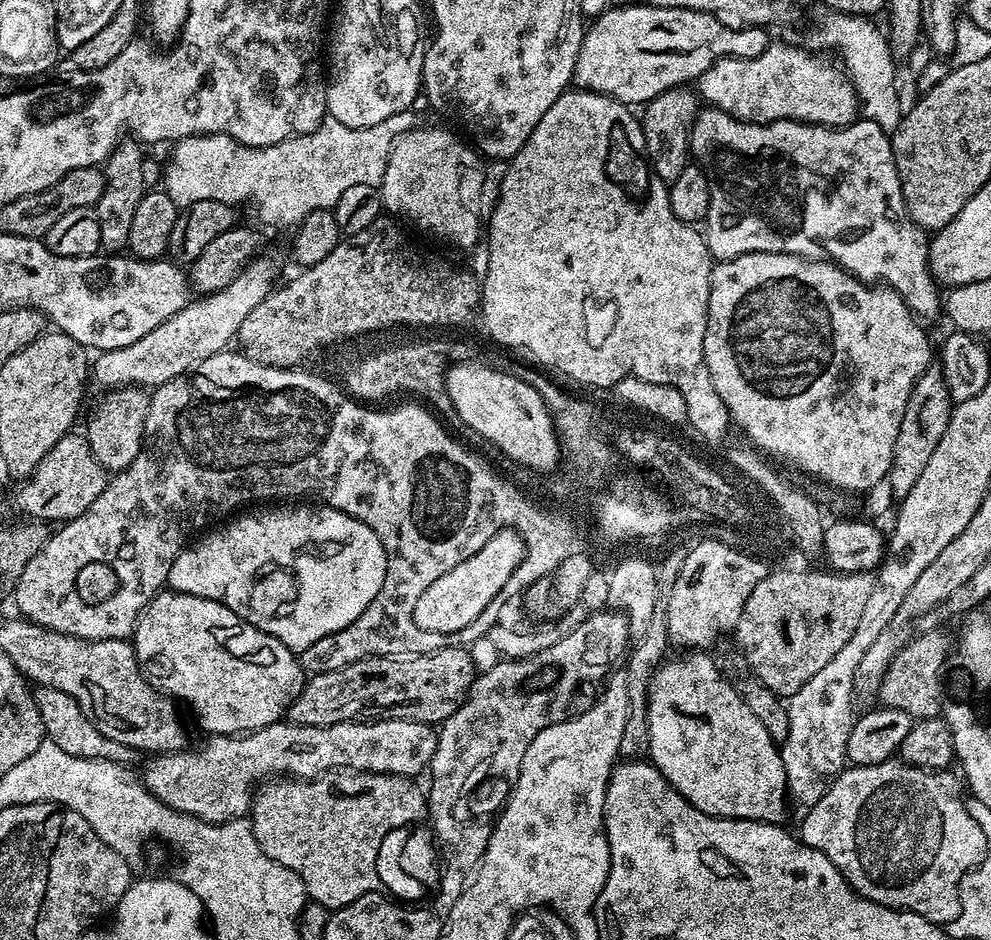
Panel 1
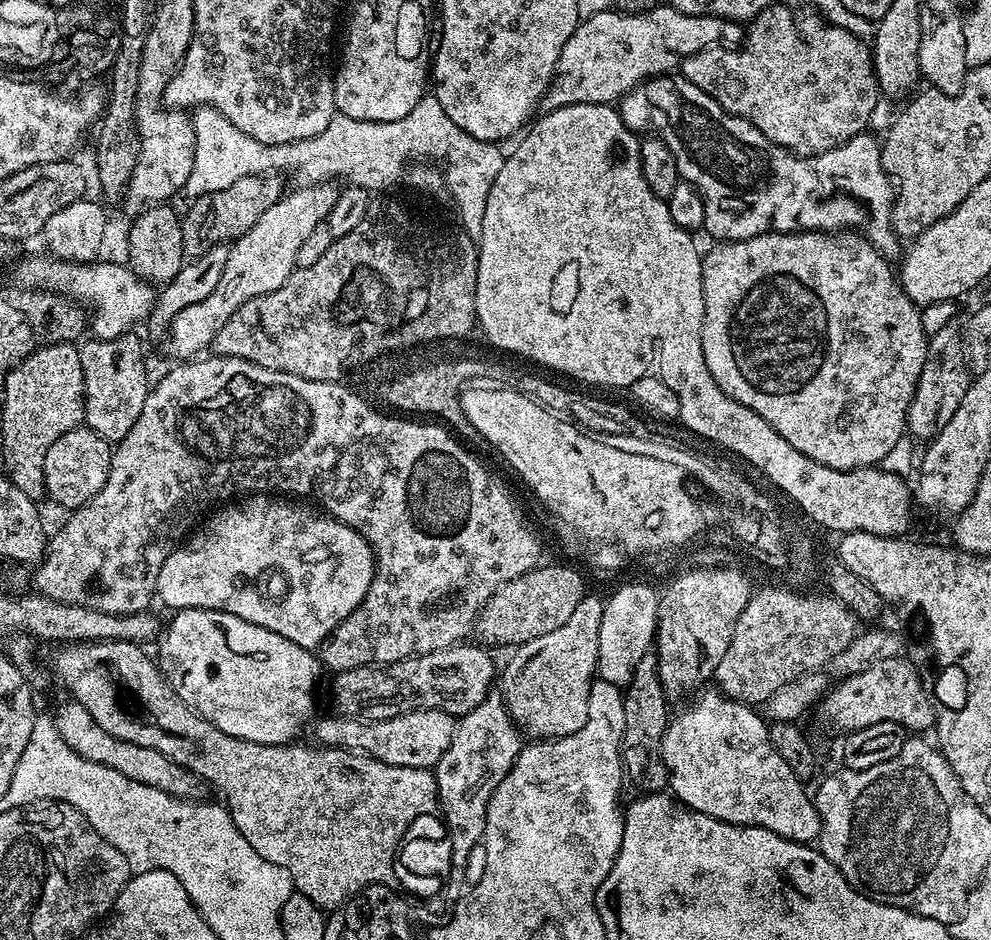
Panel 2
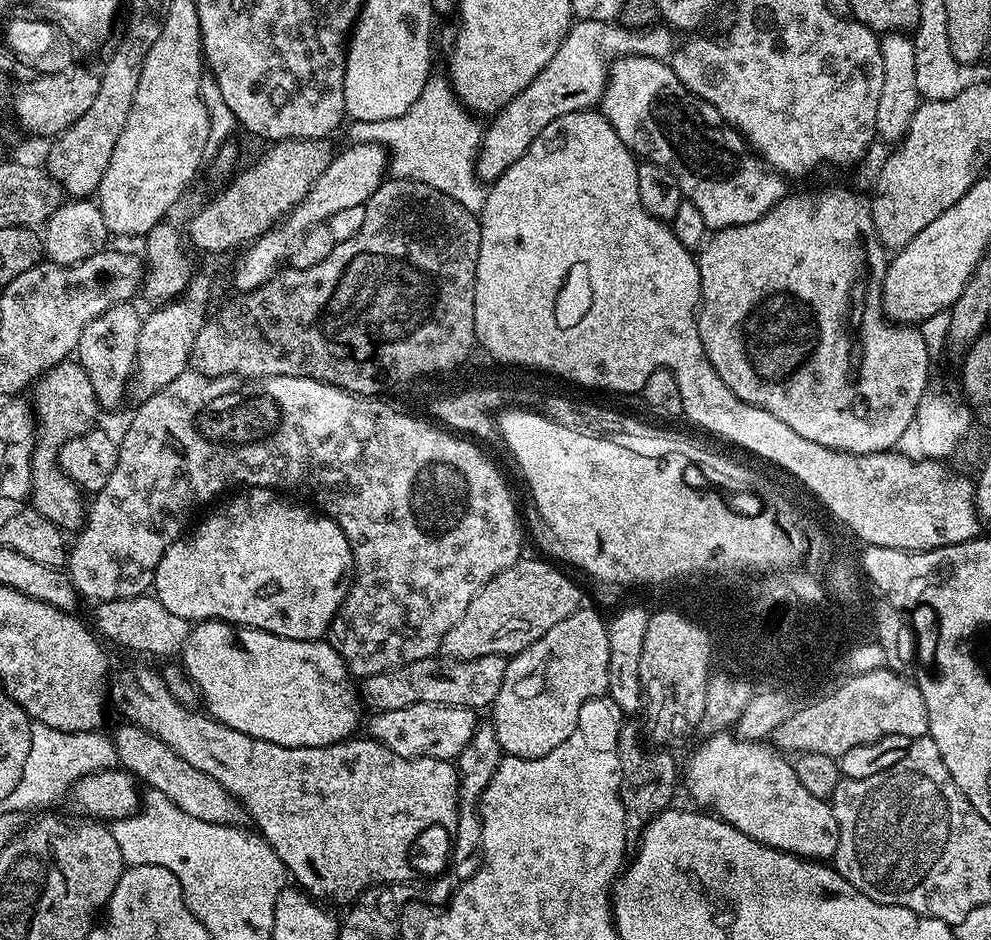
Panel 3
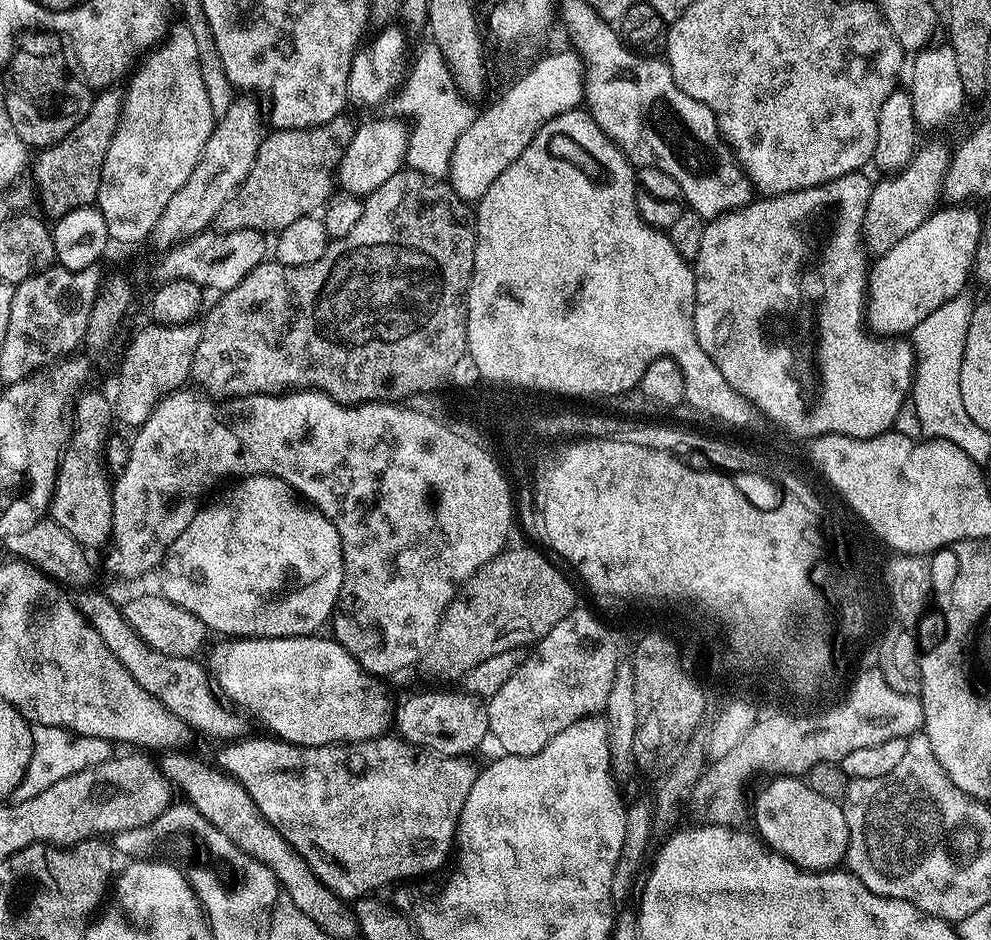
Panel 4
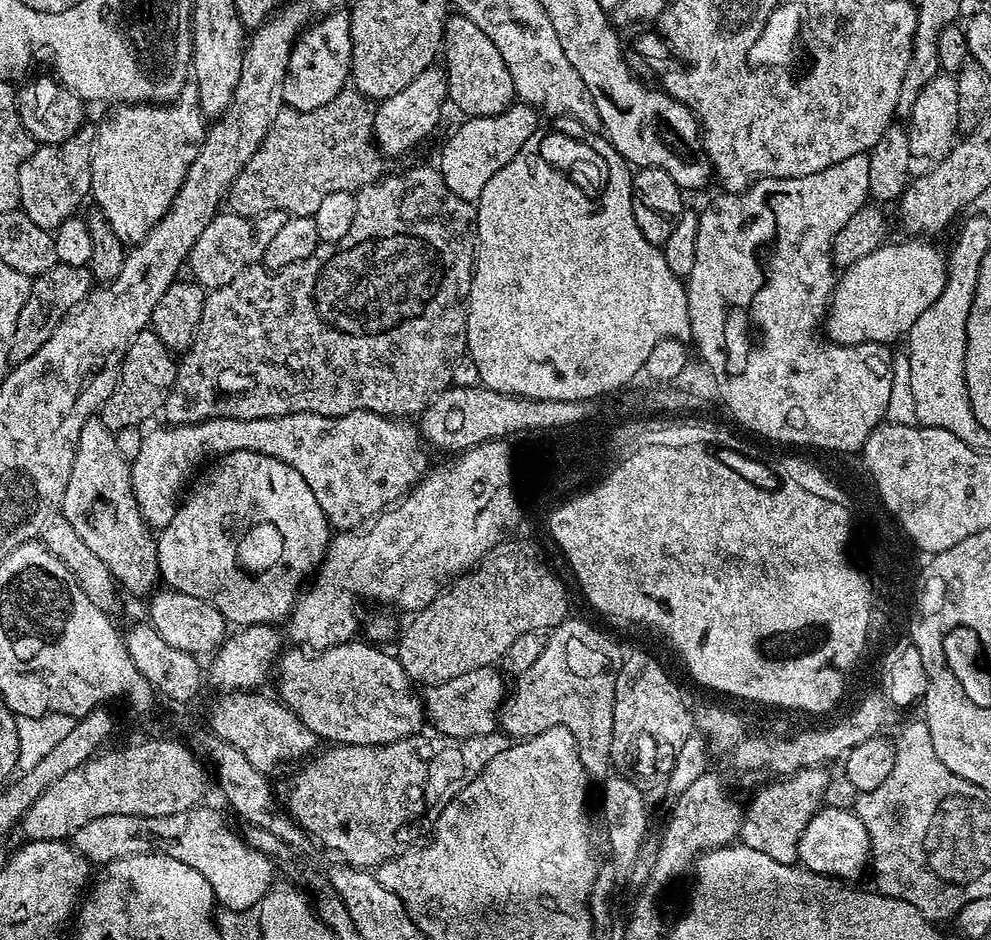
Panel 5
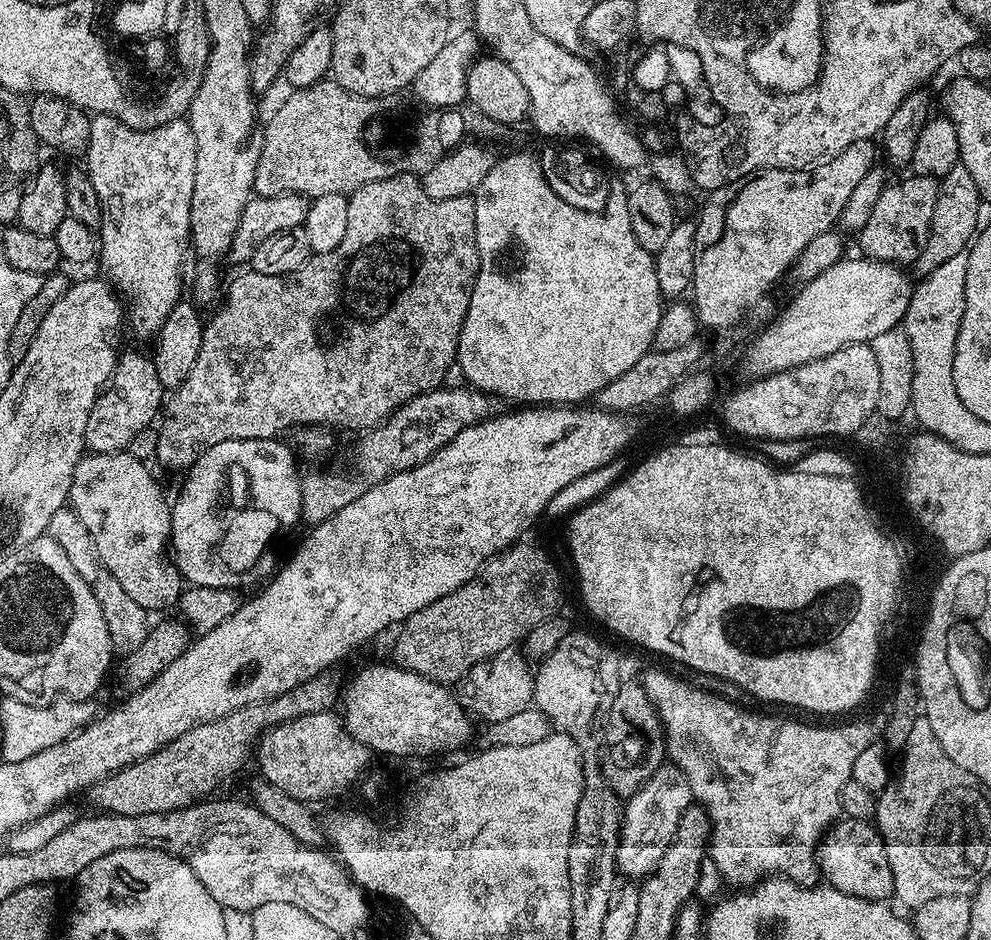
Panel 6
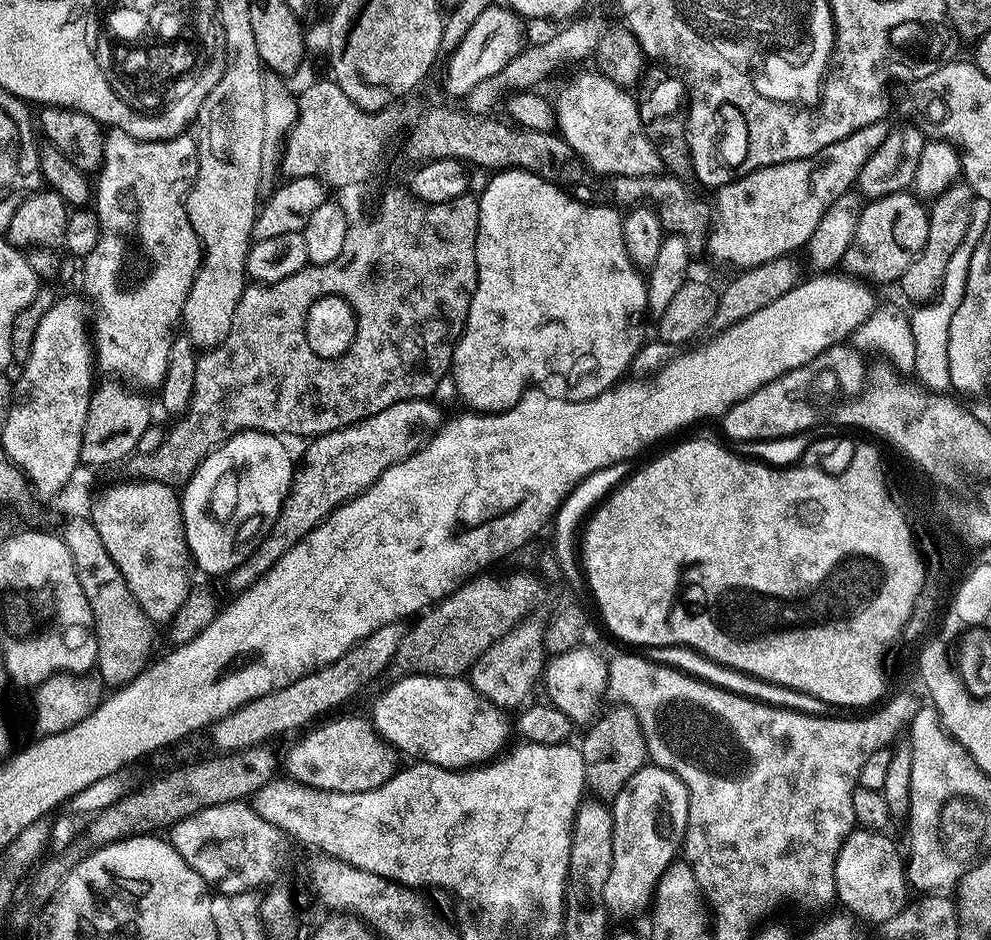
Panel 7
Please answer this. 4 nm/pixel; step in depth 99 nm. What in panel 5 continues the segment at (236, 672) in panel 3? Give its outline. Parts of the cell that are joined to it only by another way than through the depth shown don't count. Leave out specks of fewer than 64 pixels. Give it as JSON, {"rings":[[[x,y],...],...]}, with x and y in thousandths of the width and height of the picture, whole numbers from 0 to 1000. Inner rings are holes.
{"rings":[[[356,679],[349,685],[342,685],[336,689],[329,689],[320,693],[318,696],[308,696],[303,691],[295,691],[299,694],[288,693],[281,702],[281,719],[283,715],[283,737],[282,744],[292,753],[297,761],[300,762],[306,770],[318,781],[320,785],[327,789],[340,791],[393,791],[394,789],[402,789],[411,783],[421,782],[425,778],[424,769],[427,771],[430,766],[430,759],[426,748],[425,737],[422,735],[421,729],[412,722],[410,713],[406,713],[403,702],[395,693],[388,691],[386,688],[380,687],[374,683],[368,683],[363,679]]]}

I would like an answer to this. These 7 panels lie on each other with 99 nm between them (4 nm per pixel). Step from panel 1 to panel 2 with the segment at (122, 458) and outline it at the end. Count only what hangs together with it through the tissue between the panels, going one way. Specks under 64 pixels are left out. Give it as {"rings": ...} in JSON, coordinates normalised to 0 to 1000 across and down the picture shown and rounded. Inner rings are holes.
{"rings":[[[130,355],[120,357],[118,362],[89,360],[80,367],[80,371],[85,403],[84,450],[116,474],[131,462],[131,457],[135,457],[139,440],[143,440],[143,432],[147,432],[151,404],[149,409],[145,366],[137,355]]]}

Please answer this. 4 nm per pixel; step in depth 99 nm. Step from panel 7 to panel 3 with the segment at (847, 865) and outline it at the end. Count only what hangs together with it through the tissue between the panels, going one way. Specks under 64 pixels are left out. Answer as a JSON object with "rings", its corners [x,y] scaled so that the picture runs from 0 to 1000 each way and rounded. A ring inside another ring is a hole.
{"rings":[[[724,777],[699,798],[694,804],[694,814],[688,817],[688,834],[703,851],[705,859],[717,861],[728,872],[741,879],[749,887],[783,902],[786,906],[798,906],[812,915],[836,917],[846,904],[846,874],[840,865],[840,856],[829,849],[821,849],[809,832],[805,832],[800,810],[790,799],[784,798],[778,790],[765,787],[753,787],[735,777]]]}

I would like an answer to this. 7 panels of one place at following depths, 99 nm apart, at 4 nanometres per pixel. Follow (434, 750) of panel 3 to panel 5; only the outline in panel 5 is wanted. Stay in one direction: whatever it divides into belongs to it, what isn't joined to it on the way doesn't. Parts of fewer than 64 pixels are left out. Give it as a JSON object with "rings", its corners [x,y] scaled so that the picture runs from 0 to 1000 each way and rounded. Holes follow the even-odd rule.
{"rings":[[[499,710],[483,711],[474,717],[462,717],[462,721],[454,721],[454,726],[435,729],[427,737],[426,748],[430,759],[431,769],[437,770],[439,778],[446,783],[454,785],[482,785],[482,781],[494,781],[502,778],[505,769],[505,755],[509,752],[511,744],[510,720]]]}

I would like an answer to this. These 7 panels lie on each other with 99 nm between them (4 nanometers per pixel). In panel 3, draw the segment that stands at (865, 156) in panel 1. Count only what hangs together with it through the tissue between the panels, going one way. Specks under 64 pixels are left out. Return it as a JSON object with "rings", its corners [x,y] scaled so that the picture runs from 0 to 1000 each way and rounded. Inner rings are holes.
{"rings":[[[628,60],[619,64],[614,73],[614,89],[609,94],[603,115],[607,122],[614,127],[616,134],[620,134],[624,147],[628,147],[628,151],[636,159],[639,166],[647,171],[660,172],[664,177],[676,181],[676,185],[680,185],[684,189],[684,198],[690,203],[691,213],[700,215],[700,219],[704,219],[704,223],[708,223],[708,232],[712,232],[712,240],[715,245],[740,243],[745,238],[764,234],[769,228],[776,226],[786,213],[790,213],[792,209],[796,207],[797,200],[791,197],[793,195],[792,188],[782,181],[777,181],[775,176],[755,156],[755,150],[752,149],[751,145],[742,136],[738,136],[736,132],[732,132],[731,127],[725,121],[725,117],[720,117],[720,113],[716,113],[716,109],[712,109],[701,102],[696,96],[692,96],[692,91],[688,91],[688,87],[684,83],[684,79],[680,79],[677,67],[651,60]]]}

